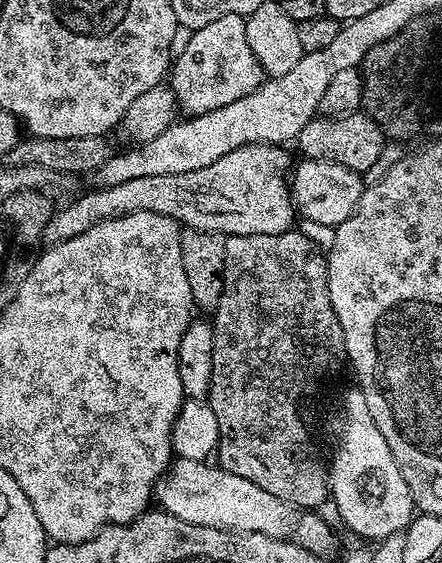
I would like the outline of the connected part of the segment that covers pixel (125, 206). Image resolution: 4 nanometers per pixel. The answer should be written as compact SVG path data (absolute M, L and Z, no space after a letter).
M253 144L242 146L209 164L205 168L196 168L193 172L166 174L165 176L137 176L137 180L125 180L125 184L113 184L112 187L93 188L92 191L68 204L64 210L56 209L49 224L43 230L43 237L48 243L64 242L81 232L89 232L105 220L117 220L133 212L157 212L169 216L180 227L189 230L208 230L218 234L280 234L292 229L297 222L295 203L291 201L289 182L285 175L292 169L293 161L286 154L282 145L266 146Z

